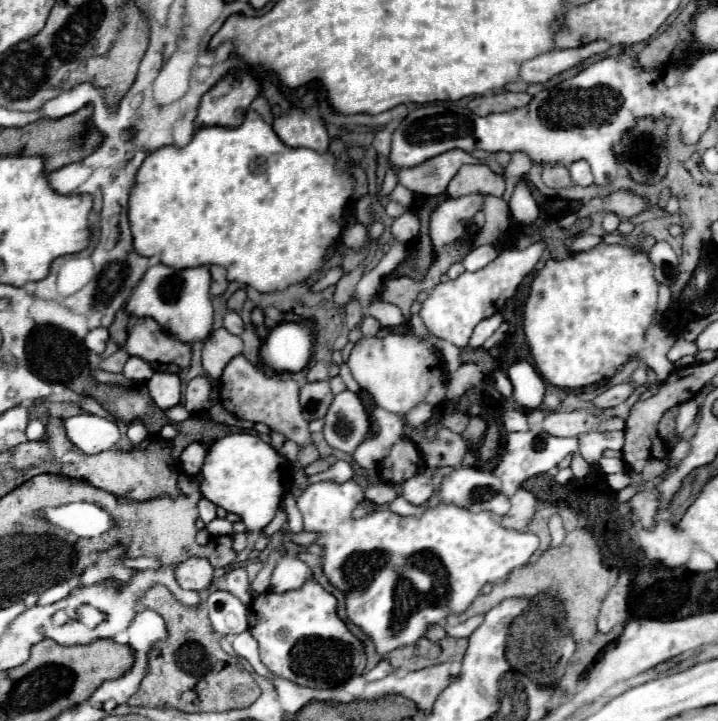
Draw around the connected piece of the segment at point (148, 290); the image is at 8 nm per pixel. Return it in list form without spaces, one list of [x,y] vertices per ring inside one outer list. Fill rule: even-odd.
[[[165,264],[151,266],[139,288],[135,288],[131,300],[127,302],[127,312],[137,316],[137,318],[155,318],[159,326],[171,334],[173,338],[193,344],[195,340],[203,340],[209,336],[211,326],[213,326],[213,306],[209,298],[209,284],[211,284],[211,274],[207,266],[197,266],[197,268],[185,268],[185,270],[175,270]]]

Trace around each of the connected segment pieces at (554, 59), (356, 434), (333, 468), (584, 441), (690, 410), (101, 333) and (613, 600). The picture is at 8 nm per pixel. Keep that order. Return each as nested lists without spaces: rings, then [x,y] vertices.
[[[595,40],[579,48],[569,48],[569,50],[551,50],[535,56],[533,60],[525,60],[519,68],[519,78],[525,82],[541,82],[547,84],[547,80],[553,74],[559,74],[563,70],[569,70],[583,62],[585,58],[609,50],[607,40]]]
[[[345,390],[333,398],[325,416],[323,434],[331,448],[347,454],[353,454],[369,436],[369,414],[355,392]]]
[[[337,460],[335,464],[329,466],[329,470],[319,472],[317,476],[311,476],[309,482],[325,482],[325,480],[329,480],[329,482],[339,482],[341,484],[341,482],[347,482],[351,478],[353,478],[351,464],[345,462],[345,460]]]
[[[617,430],[617,432],[589,432],[589,434],[583,434],[579,438],[581,446],[579,446],[579,452],[581,456],[595,464],[599,462],[599,458],[603,456],[605,450],[621,450],[623,448],[623,442],[625,442],[625,434],[623,430]]]
[[[689,400],[689,402],[679,406],[679,416],[677,416],[677,422],[675,422],[675,434],[677,436],[681,436],[687,430],[687,426],[695,420],[697,412],[699,412],[699,406],[695,404],[695,400]]]
[[[95,328],[85,336],[85,346],[95,354],[103,354],[103,350],[107,346],[107,338],[109,338],[107,328]]]
[[[623,570],[619,574],[615,588],[611,588],[611,592],[607,594],[607,598],[601,606],[601,614],[599,614],[599,620],[597,620],[599,632],[609,632],[613,626],[627,622],[629,582],[631,582],[631,574],[627,570]]]

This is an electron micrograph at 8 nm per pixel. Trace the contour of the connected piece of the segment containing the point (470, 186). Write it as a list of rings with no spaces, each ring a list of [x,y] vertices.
[[[465,164],[449,182],[447,194],[451,198],[465,196],[465,194],[493,194],[503,196],[505,192],[505,178],[495,174],[487,164]]]

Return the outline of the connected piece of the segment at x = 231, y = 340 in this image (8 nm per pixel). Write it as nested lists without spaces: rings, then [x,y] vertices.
[[[219,328],[219,330],[213,330],[211,336],[207,338],[205,342],[205,348],[203,348],[203,368],[205,368],[205,374],[219,380],[221,378],[221,370],[225,368],[225,364],[241,354],[243,350],[243,342],[239,336],[227,332],[225,328]]]

